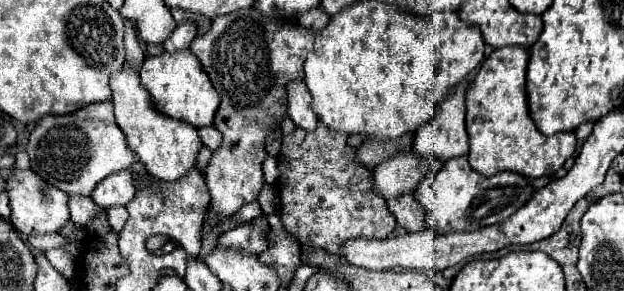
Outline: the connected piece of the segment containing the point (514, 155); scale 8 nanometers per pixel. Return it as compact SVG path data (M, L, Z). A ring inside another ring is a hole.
M502 47L502 51L494 51L480 67L476 79L470 83L466 91L466 131L470 137L470 153L468 161L474 171L482 175L494 175L498 171L520 171L532 179L550 175L558 171L568 157L576 151L576 133L560 131L552 137L546 137L534 125L528 107L528 91L526 91L526 69L528 69L528 51L520 47Z

